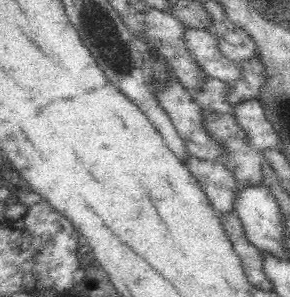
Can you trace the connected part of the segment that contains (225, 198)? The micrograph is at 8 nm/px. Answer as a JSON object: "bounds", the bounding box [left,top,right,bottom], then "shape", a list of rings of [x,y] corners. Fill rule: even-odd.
{"bounds":[187,155,239,215],"shape":[[[190,155],[187,157],[187,168],[199,181],[216,212],[221,215],[235,211],[235,196],[239,192],[239,184],[227,165],[223,162],[197,160]]]}

